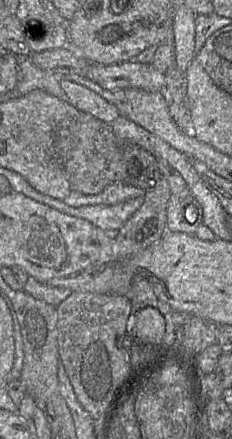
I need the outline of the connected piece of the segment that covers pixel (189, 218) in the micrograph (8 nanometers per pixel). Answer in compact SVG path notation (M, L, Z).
M190 190L171 194L167 206L169 231L195 234L203 223L203 209Z

